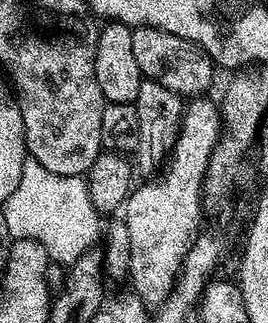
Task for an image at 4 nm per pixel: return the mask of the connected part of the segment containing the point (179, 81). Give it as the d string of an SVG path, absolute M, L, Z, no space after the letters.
M147 27L133 28L132 43L134 60L138 62L141 78L157 81L183 99L191 99L209 92L214 62L210 59L210 55L206 55L202 46L173 33Z

